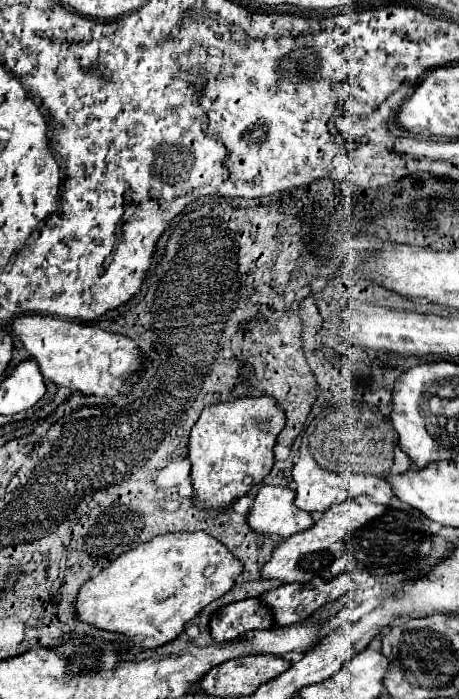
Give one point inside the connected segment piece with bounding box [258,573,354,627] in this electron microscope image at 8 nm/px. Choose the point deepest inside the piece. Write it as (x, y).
(290, 603)

